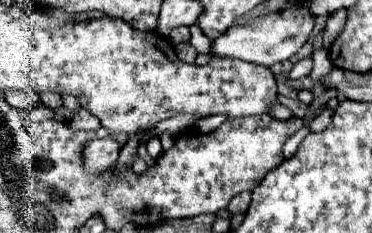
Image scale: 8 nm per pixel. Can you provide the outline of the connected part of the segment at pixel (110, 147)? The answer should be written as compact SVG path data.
M104 137L94 139L84 149L84 169L86 171L104 171L116 165L118 153L120 153L120 141L116 137Z

